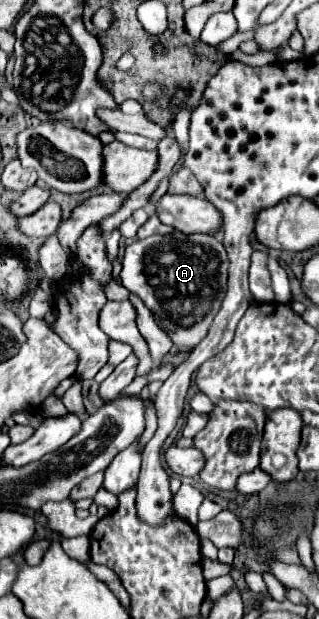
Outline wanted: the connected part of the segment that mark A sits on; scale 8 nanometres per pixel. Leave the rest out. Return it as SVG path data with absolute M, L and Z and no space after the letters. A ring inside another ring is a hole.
M175 230L167 236L135 240L125 248L123 286L145 302L177 348L193 348L207 334L227 294L227 268L227 252L215 236L183 236Z

